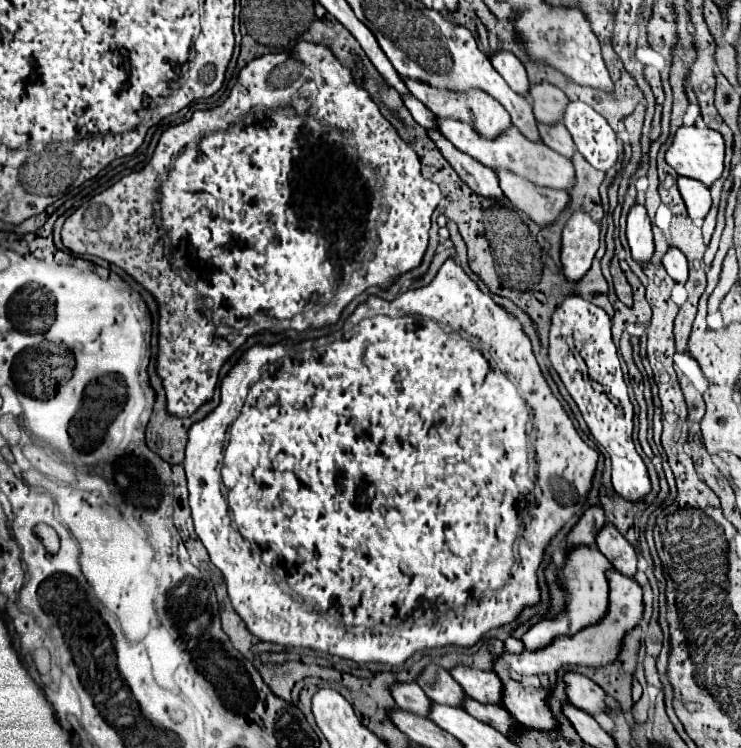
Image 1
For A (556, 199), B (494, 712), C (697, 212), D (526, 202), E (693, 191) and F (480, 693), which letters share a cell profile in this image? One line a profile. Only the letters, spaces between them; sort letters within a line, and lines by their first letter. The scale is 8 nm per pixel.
A D
B
C E
F

